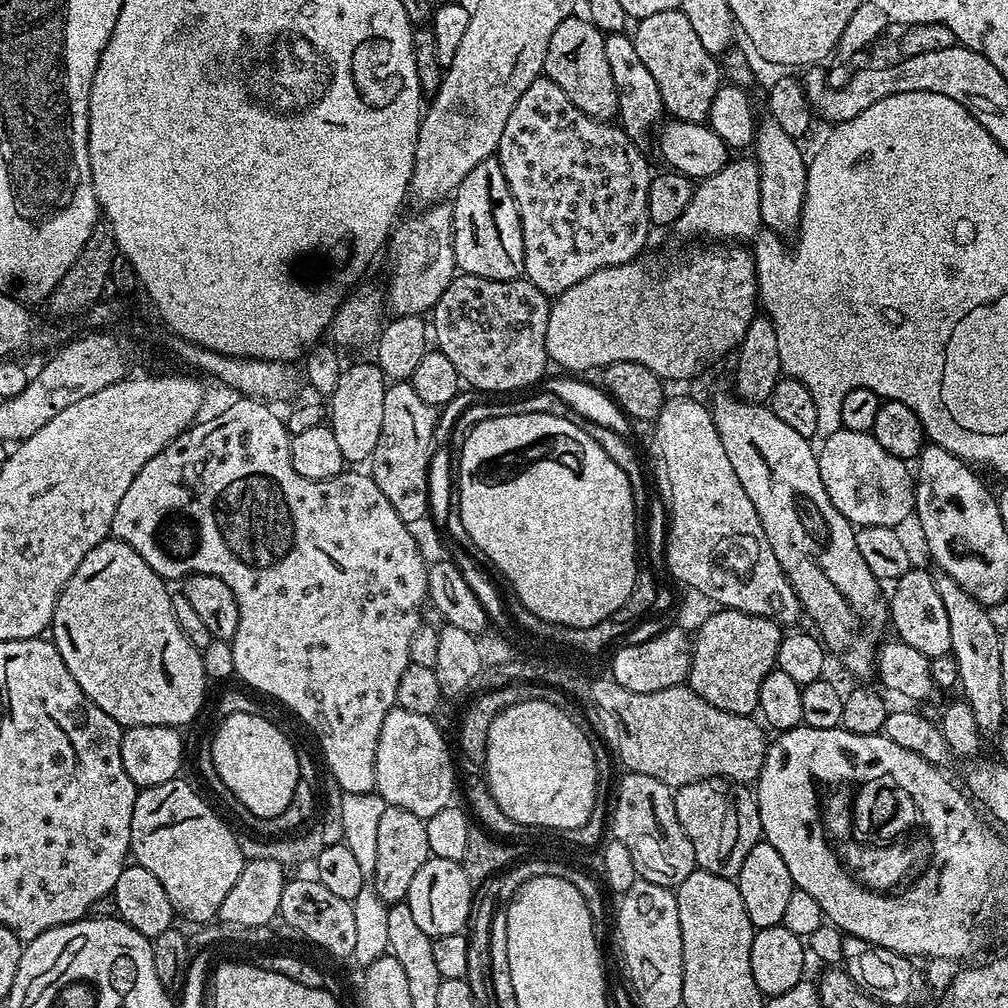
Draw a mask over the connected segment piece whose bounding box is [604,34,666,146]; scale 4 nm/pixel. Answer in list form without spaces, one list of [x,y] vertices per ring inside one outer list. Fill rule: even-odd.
[[[605,35],[604,45],[606,46],[606,63],[610,65],[610,74],[614,74],[614,90],[618,94],[619,127],[624,129],[624,133],[635,144],[647,145],[646,142],[648,135],[652,132],[652,127],[654,127],[654,132],[654,129],[666,116],[662,102],[662,90],[658,90],[658,82],[654,82],[654,77],[650,75],[650,70],[646,70],[638,50],[634,50],[631,35]]]

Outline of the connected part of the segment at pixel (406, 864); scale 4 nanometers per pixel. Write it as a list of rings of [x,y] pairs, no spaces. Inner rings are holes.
[[[388,806],[378,823],[378,856],[375,859],[373,886],[377,888],[378,898],[386,905],[407,901],[410,882],[414,882],[414,874],[422,870],[422,866],[430,858],[426,842],[425,817],[410,814],[410,810],[402,810]]]

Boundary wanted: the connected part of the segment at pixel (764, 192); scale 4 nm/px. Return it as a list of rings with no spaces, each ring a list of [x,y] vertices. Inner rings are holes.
[[[771,118],[759,121],[754,141],[754,161],[760,172],[758,178],[761,222],[767,231],[775,232],[781,238],[788,238],[800,227],[802,206],[806,198],[806,178],[808,160],[801,145],[790,134],[782,131],[782,126]]]

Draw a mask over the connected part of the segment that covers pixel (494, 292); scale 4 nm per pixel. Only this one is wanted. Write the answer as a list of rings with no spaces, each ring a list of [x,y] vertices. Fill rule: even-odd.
[[[458,274],[453,277],[450,286],[442,292],[442,297],[432,309],[430,328],[433,339],[434,336],[436,338],[437,349],[446,354],[467,387],[478,392],[510,392],[543,379],[542,374],[549,363],[546,329],[550,308],[549,297],[527,278],[496,280]]]

